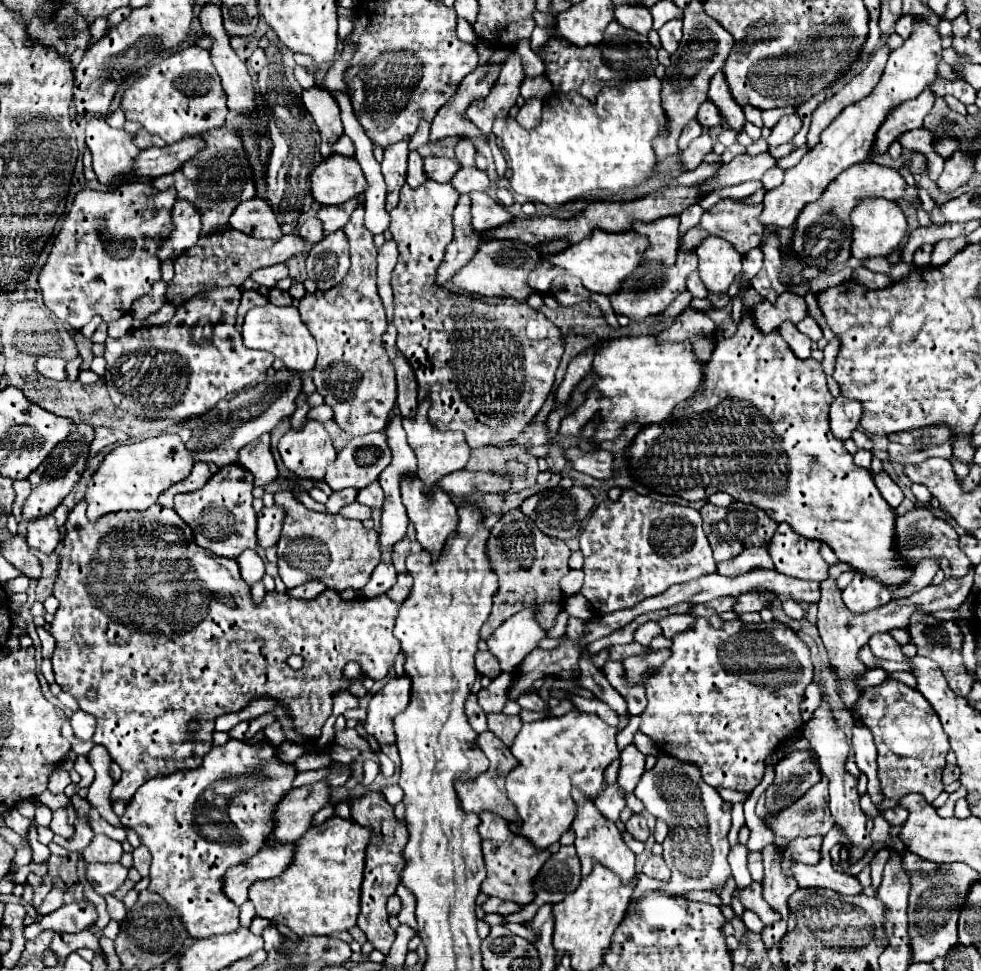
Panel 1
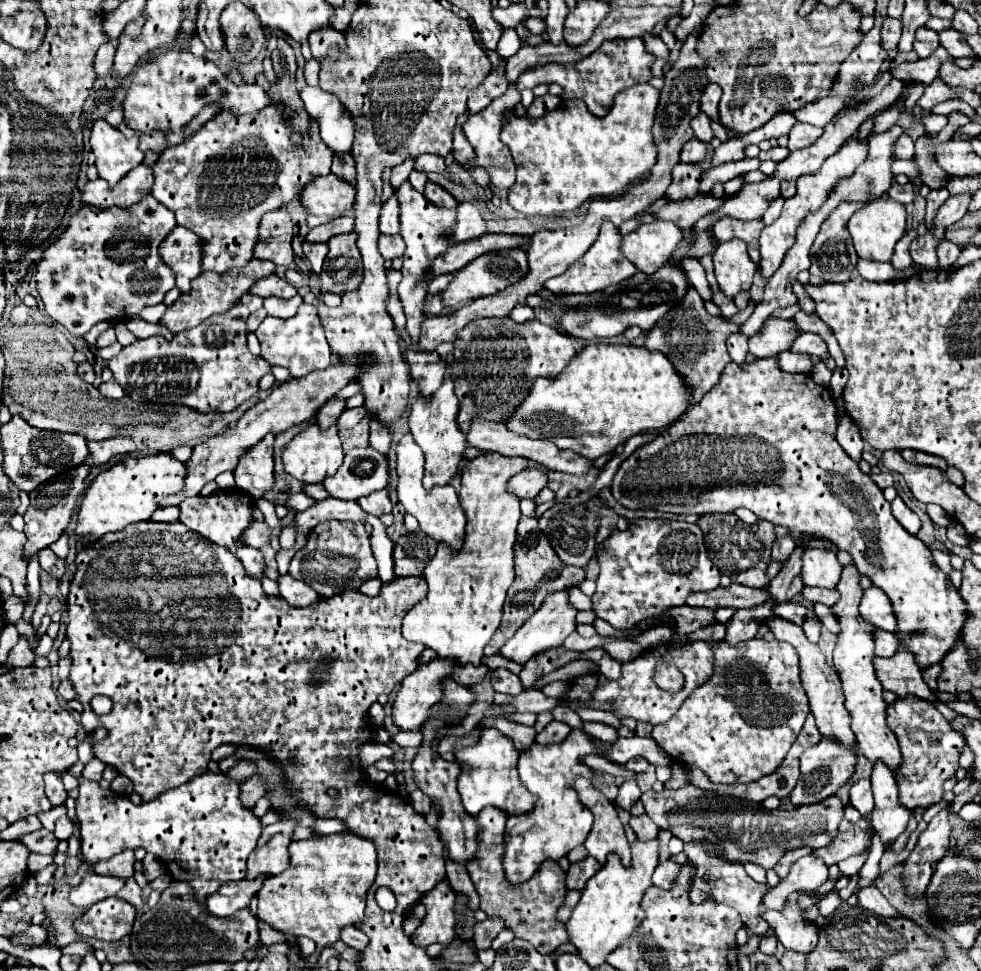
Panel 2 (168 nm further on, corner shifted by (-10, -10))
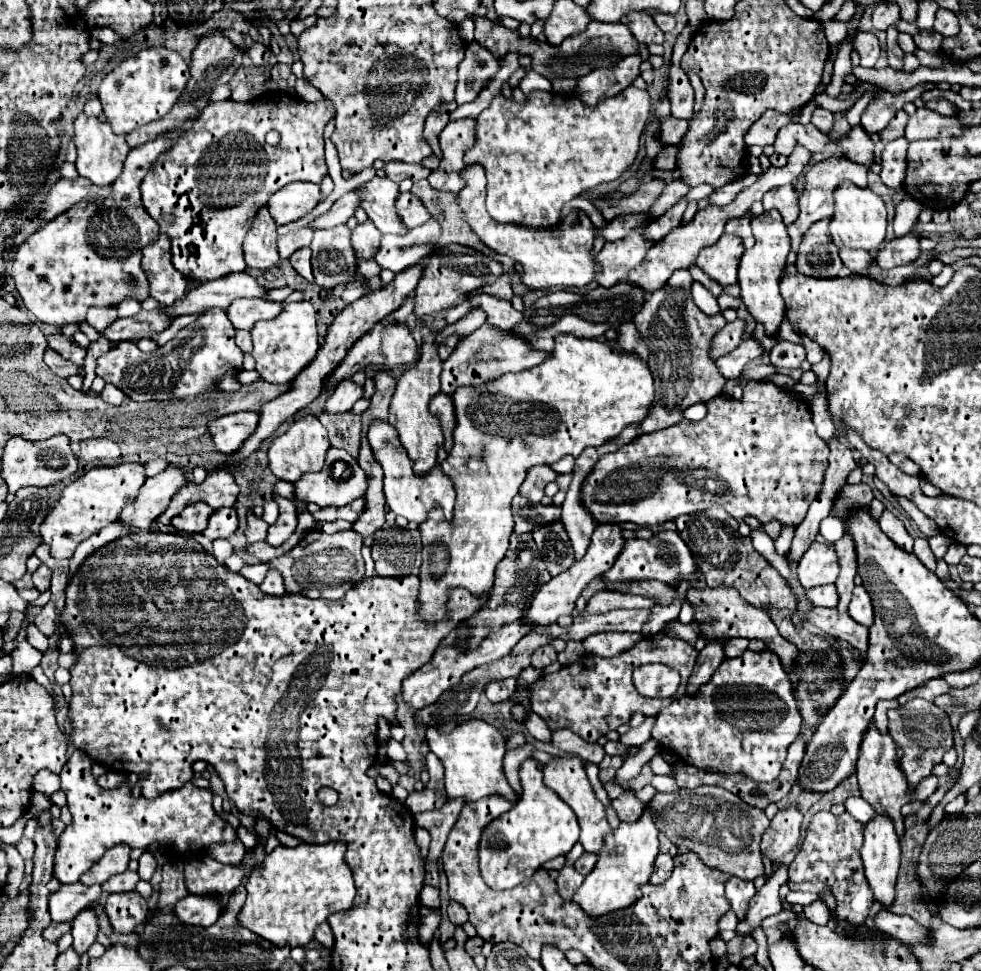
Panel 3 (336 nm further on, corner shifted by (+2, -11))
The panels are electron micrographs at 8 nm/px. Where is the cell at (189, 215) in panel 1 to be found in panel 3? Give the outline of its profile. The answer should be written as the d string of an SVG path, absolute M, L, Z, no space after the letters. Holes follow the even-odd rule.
M159 235L157 241L143 249L141 269L149 279L149 297L153 297L159 305L169 307L175 299L185 295L187 279L173 267L169 259L169 239L165 239L165 235Z

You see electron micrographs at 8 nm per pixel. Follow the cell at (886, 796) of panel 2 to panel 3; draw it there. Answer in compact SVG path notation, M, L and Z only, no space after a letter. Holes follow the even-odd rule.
M875 815L865 825L865 843L861 847L861 861L865 867L865 877L873 889L875 901L879 901L885 909L889 909L895 901L895 883L897 883L897 871L901 861L901 847L899 847L899 839L895 835L893 823L889 823L885 815Z

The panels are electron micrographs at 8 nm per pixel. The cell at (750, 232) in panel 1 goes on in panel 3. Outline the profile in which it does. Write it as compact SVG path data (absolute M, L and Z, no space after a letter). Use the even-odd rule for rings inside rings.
M747 217L729 221L727 227L725 227L725 231L731 231L731 233L737 233L739 237L743 237L743 241L745 241L745 249L753 247L753 243L755 243L755 237L753 237L753 233L751 233L751 223L749 223Z

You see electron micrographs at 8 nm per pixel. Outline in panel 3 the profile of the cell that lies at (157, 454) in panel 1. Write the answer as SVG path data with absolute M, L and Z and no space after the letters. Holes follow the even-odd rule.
M121 463L115 467L95 467L87 471L61 491L61 497L41 523L41 541L49 545L55 559L71 559L81 541L117 521L121 507L137 497L137 491L145 479L145 469L139 463Z

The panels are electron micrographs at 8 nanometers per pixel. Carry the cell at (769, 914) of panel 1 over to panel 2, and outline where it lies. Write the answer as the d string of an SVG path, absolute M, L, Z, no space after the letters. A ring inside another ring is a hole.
M793 902L789 906L785 906L783 910L767 908L763 918L787 950L807 954L817 944L817 926L807 926L805 920L801 918L801 912L797 910L797 906Z

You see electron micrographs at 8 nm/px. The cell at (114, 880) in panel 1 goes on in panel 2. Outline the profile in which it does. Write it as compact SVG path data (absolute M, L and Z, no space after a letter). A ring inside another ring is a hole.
M89 874L83 878L79 886L75 886L69 894L69 900L79 906L79 908L89 908L95 902L101 902L105 898L115 896L121 888L125 886L123 878L113 878L113 876L97 876Z

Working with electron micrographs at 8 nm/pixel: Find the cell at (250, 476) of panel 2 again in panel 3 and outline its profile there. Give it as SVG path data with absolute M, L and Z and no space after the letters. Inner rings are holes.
M231 413L211 421L209 435L221 453L231 453L241 447L241 443L257 429L257 413Z

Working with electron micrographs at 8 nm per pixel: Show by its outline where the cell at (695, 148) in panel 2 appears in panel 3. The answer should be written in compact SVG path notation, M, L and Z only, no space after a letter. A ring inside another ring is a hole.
M665 145L655 157L653 157L653 167L655 169L675 169L675 155L677 155L677 147L673 145Z

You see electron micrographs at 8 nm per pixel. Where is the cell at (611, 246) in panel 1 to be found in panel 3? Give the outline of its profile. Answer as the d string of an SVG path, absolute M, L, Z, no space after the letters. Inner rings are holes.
M467 167L461 177L467 185L455 195L455 201L461 207L463 219L477 233L483 245L487 245L495 253L515 259L521 265L521 281L529 289L585 287L595 279L595 273L599 271L591 255L595 227L587 217L577 225L565 225L563 221L563 225L553 231L531 231L517 225L501 225L491 219L485 209L485 171L481 171L481 167Z

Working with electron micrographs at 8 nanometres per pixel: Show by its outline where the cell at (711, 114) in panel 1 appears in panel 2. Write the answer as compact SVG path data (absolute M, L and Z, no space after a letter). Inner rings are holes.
M703 112L697 118L693 118L693 132L695 132L695 138L701 138L701 142L711 142L715 138L711 130L711 118Z

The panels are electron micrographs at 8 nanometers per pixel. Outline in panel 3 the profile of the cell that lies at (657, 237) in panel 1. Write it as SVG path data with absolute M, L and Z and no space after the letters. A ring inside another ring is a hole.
M631 231L619 241L605 243L595 255L595 263L601 267L601 273L595 275L595 281L601 287L613 287L615 283L623 281L625 275L629 275L629 271L641 263L649 247L651 243L647 243L639 231Z

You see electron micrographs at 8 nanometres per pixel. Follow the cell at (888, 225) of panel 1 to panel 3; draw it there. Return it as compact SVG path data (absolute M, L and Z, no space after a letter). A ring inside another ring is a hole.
M839 183L835 191L835 213L829 225L833 243L837 247L861 247L867 251L875 251L885 241L885 229L887 229L887 209L883 199L867 187L861 189L853 183Z

